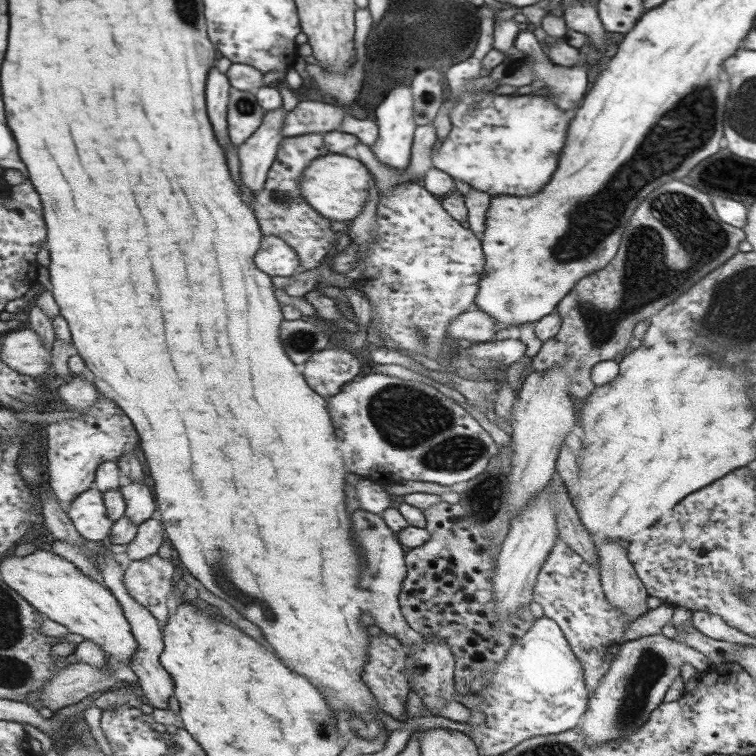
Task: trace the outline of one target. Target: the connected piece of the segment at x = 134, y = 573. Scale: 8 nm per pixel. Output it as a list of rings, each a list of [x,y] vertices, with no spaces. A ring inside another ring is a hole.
[[[159,555],[133,561],[126,573],[130,592],[161,620],[163,626],[171,619],[168,600],[173,596],[174,578],[176,565],[172,559]]]

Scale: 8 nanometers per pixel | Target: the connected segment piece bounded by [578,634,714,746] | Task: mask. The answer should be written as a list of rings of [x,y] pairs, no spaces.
[[[656,634],[626,641],[614,657],[600,687],[589,694],[578,731],[585,734],[585,741],[592,746],[602,746],[605,742],[632,734],[663,703],[668,689],[680,677],[682,665],[686,664],[699,672],[708,672],[714,666],[706,655],[678,638]]]

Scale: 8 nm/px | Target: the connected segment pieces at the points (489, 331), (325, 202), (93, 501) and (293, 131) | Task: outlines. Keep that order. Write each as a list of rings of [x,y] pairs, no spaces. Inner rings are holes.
[[[474,309],[454,318],[447,328],[447,334],[459,340],[469,340],[473,344],[492,341],[499,330],[492,316]]]
[[[328,153],[314,159],[301,178],[301,193],[321,216],[346,223],[357,219],[369,201],[369,189],[373,187],[373,174],[355,156]]]
[[[92,489],[79,496],[68,507],[68,512],[87,540],[106,543],[113,534],[116,522],[110,518],[105,492],[100,489]]]
[[[330,100],[300,101],[298,106],[288,111],[283,133],[286,137],[301,134],[326,134],[339,130],[343,116],[347,114],[346,107],[331,104]]]

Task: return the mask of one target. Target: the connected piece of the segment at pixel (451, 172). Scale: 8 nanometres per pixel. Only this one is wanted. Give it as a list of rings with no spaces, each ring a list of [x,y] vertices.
[[[482,6],[482,40],[478,52],[474,52],[462,64],[448,70],[448,84],[451,94],[457,94],[449,119],[454,124],[448,138],[440,148],[432,149],[433,166],[458,181],[465,182],[472,189],[486,194],[510,196],[532,196],[540,192],[558,168],[558,156],[566,144],[566,132],[577,109],[560,110],[552,100],[544,96],[502,96],[494,91],[472,91],[460,89],[467,82],[480,76],[482,60],[492,51],[496,12]]]

